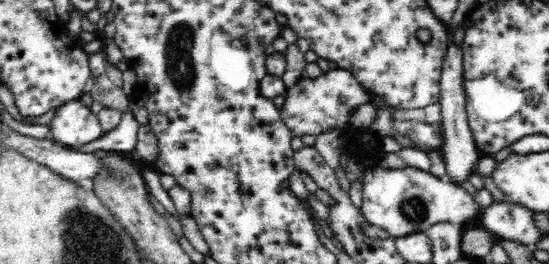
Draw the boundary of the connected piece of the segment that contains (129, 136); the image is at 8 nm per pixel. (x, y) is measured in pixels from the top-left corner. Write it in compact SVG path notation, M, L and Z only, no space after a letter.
M131 109L122 113L120 125L115 129L104 133L104 135L91 143L83 143L79 147L81 153L94 153L97 150L111 150L112 152L130 152L135 151L141 124L135 118Z

